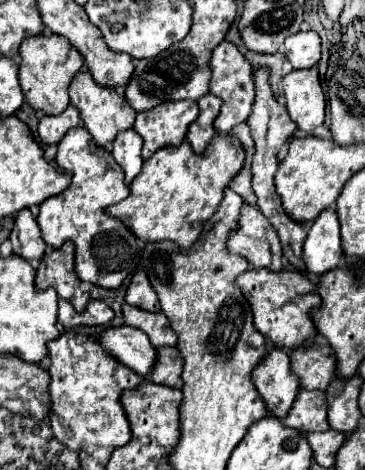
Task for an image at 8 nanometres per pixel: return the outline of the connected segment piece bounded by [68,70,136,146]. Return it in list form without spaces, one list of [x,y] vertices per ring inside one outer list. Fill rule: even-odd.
[[[82,70],[72,78],[68,94],[70,94],[70,102],[76,104],[76,108],[80,112],[84,128],[92,134],[92,138],[98,146],[110,144],[120,130],[132,128],[132,124],[134,124],[136,110],[128,104],[128,100],[124,100],[124,96],[120,96],[114,88],[106,88],[106,86],[96,84],[88,70]]]

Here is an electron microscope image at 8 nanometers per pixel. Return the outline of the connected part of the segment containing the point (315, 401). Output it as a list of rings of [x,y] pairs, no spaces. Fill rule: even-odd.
[[[300,390],[282,422],[302,432],[324,432],[328,430],[326,408],[328,404],[322,390]]]

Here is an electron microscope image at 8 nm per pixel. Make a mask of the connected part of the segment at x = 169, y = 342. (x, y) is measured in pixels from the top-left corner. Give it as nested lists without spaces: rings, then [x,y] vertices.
[[[124,304],[122,314],[128,326],[134,326],[148,334],[152,346],[176,346],[176,334],[168,326],[168,318],[162,312],[146,312]]]

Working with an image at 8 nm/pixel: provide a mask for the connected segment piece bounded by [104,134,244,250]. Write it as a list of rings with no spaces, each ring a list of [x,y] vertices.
[[[216,134],[202,154],[194,154],[184,140],[176,148],[158,150],[142,172],[132,180],[130,194],[104,212],[118,218],[142,242],[176,242],[182,250],[190,248],[202,232],[204,222],[214,214],[222,200],[222,190],[244,164],[244,150],[232,136]]]

